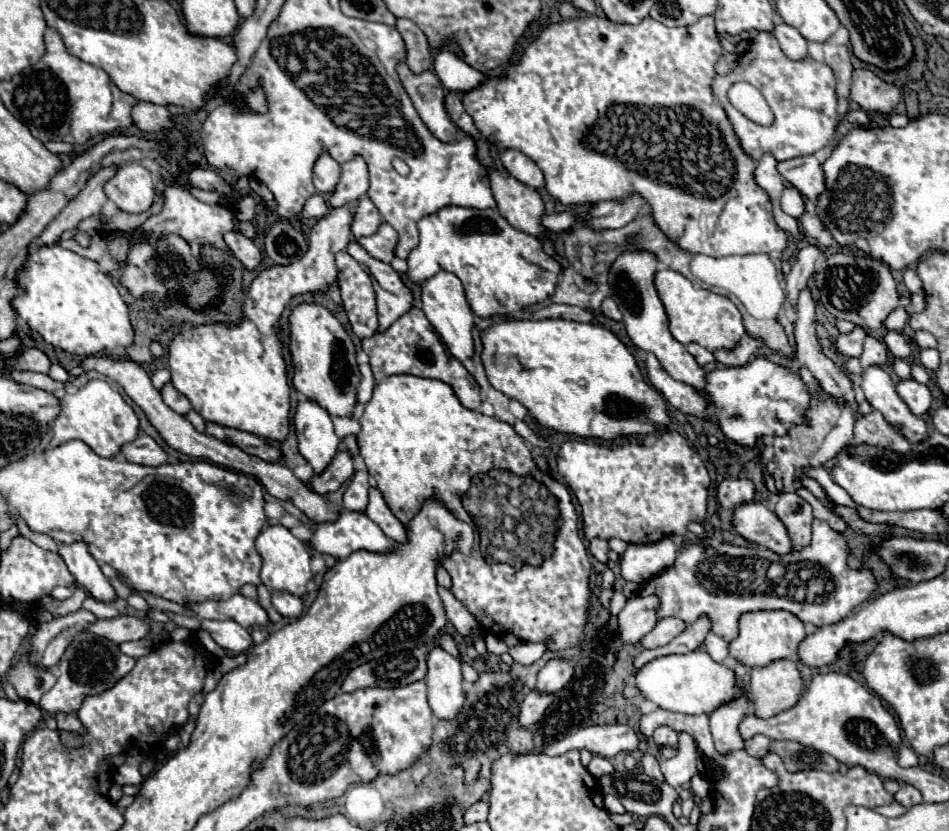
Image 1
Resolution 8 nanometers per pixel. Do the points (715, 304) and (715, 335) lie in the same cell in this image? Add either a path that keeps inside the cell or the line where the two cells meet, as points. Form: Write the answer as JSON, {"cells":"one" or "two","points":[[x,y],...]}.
{"cells":"one","points":[[714,320]]}

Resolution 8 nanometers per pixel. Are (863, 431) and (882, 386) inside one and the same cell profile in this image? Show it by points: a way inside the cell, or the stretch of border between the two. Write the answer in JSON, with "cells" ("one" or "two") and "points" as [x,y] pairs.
{"cells":"two","points":[[873,409],[879,410],[888,421],[888,424],[891,424],[913,445]]}

